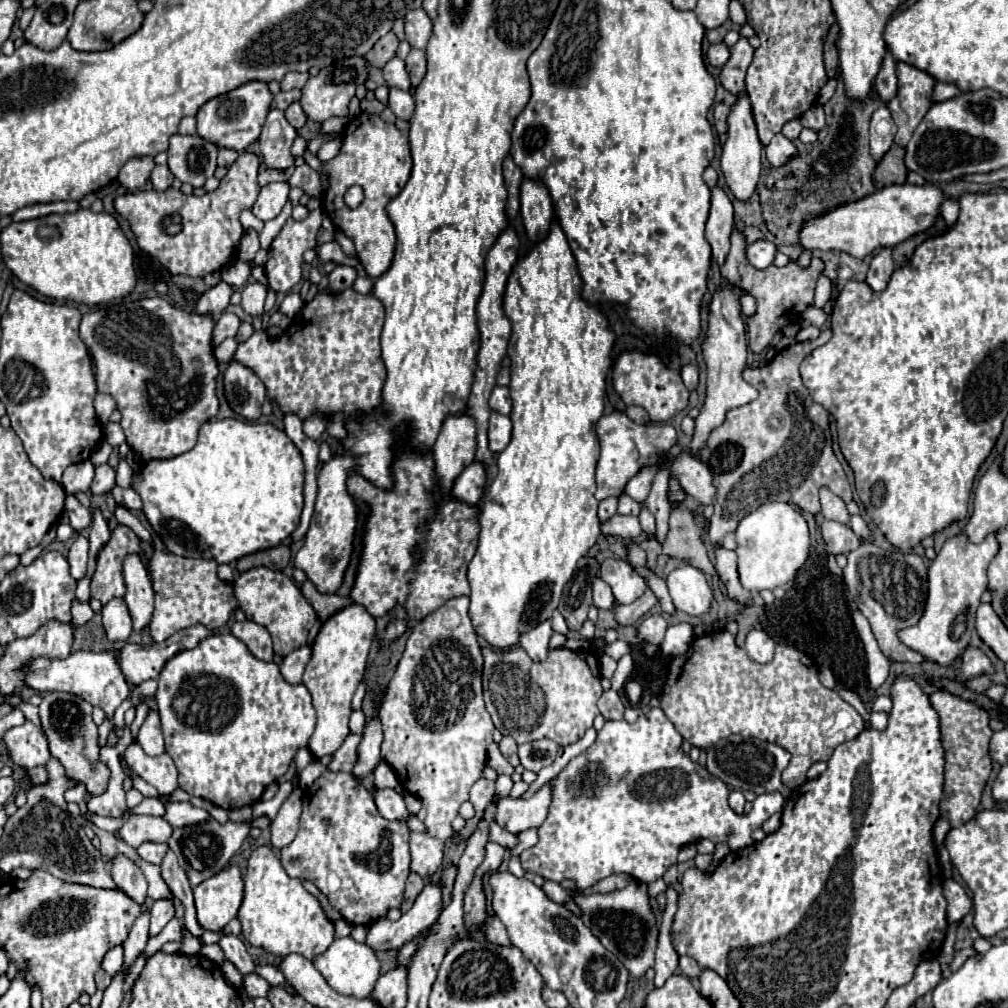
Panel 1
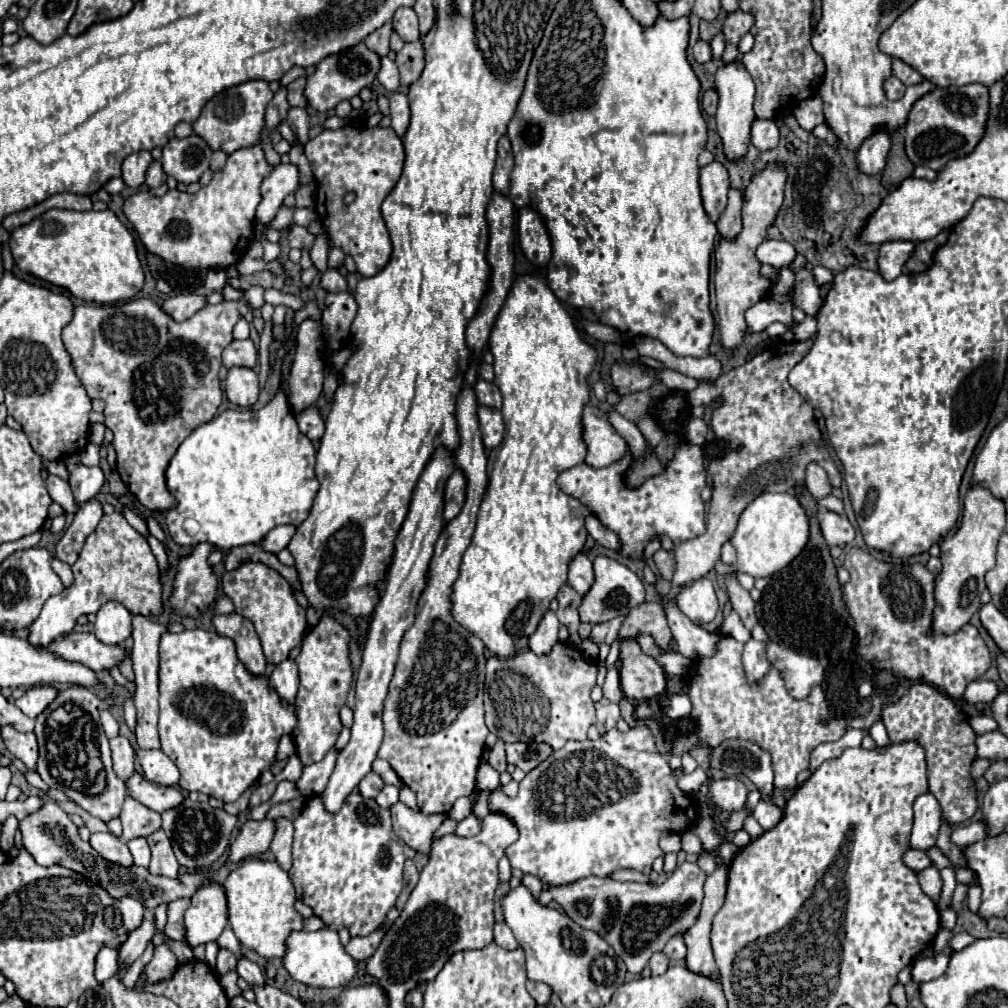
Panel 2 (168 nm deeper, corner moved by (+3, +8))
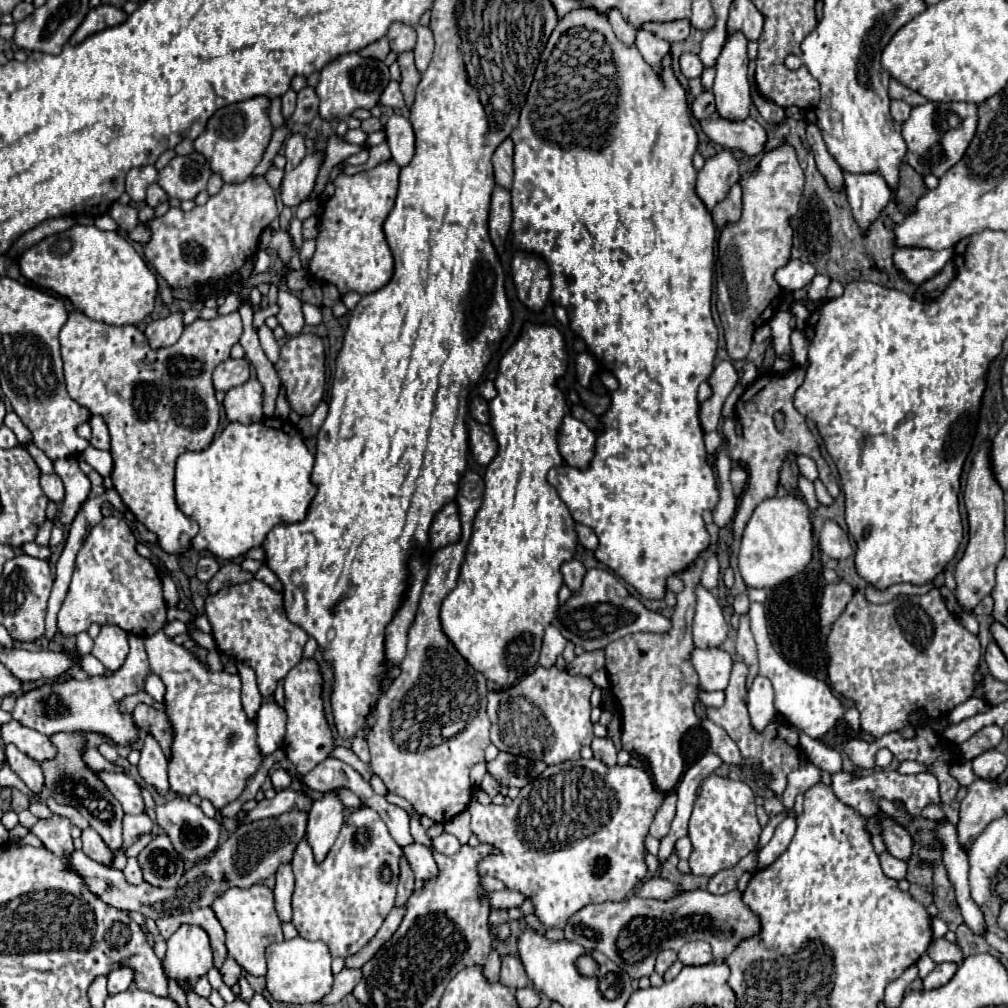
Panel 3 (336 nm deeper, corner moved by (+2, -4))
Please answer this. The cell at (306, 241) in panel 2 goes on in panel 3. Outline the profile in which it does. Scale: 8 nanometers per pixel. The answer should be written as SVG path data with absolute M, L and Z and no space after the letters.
M269 232L269 234L261 234L261 242L259 246L265 246L265 248L273 248L277 250L279 258L283 264L289 264L289 260L299 252L299 248L295 246L295 242L291 240L289 232Z

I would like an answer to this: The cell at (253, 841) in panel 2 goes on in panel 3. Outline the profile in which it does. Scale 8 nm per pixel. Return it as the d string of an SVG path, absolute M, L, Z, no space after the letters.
M295 810L275 818L241 824L229 836L229 840L217 848L217 854L213 854L209 862L199 862L197 866L191 866L183 874L183 882L177 888L155 888L155 886L149 886L147 882L133 886L127 882L121 870L105 868L93 862L91 858L87 858L81 850L71 852L69 862L65 862L65 870L79 874L85 880L87 888L105 904L123 912L139 912L145 918L159 920L187 910L211 906L215 898L219 898L225 890L233 886L249 888L257 882L263 882L267 876L275 874L281 862L291 862L293 846L297 846L297 842L303 838L305 826L307 826L307 812L295 812Z

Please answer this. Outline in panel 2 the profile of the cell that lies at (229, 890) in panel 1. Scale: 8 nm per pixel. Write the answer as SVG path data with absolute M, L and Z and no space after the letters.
M216 882L200 888L192 896L192 904L184 914L184 942L190 948L216 942L228 922L228 906L224 888Z

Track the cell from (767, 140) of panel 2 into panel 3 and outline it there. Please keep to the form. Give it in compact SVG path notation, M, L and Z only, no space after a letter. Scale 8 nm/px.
M713 114L713 118L701 122L701 126L705 134L723 148L737 148L747 156L761 154L767 144L765 128L753 118L747 118L743 122L729 122L719 114Z

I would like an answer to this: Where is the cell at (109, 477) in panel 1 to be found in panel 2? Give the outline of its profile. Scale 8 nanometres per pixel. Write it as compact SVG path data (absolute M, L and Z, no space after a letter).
M72 454L72 458L64 458L64 464L68 468L68 482L72 482L72 494L74 502L80 506L86 500L94 498L102 484L104 484L104 474L98 466L84 466L80 460L80 454Z

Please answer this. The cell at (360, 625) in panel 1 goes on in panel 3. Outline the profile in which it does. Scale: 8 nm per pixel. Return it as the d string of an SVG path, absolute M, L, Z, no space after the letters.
M313 658L301 660L285 676L285 710L287 710L287 726L283 748L287 758L295 766L295 774L299 776L299 780L303 780L305 774L309 774L319 762L323 762L335 750L335 740L325 718L323 674Z

